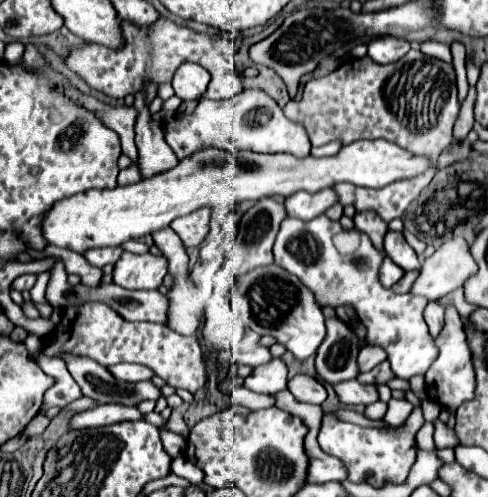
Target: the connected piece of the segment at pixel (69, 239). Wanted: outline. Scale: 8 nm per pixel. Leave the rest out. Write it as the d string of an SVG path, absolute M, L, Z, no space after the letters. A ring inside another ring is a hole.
M356 140L342 146L336 156L306 156L302 160L290 154L230 154L226 150L208 148L178 162L176 168L148 180L140 180L130 186L118 186L114 190L88 190L56 202L50 214L44 218L44 236L48 244L84 254L90 248L120 246L126 240L142 238L170 226L174 218L188 216L200 208L234 210L246 200L256 202L272 194L288 198L300 190L314 194L340 182L350 182L364 188L384 188L396 180L408 180L424 174L430 166L444 170L448 164L468 160L470 154L470 144L460 142L440 152L436 162L432 162L428 156L416 156L388 140Z

